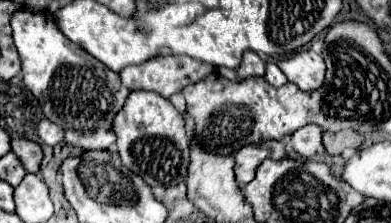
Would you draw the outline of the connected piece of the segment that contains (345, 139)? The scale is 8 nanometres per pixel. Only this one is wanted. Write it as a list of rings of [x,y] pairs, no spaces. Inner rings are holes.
[[[342,130],[342,132],[324,132],[322,134],[322,142],[328,154],[336,156],[340,154],[344,148],[360,148],[364,142],[364,136],[360,132],[352,132],[352,130]]]

